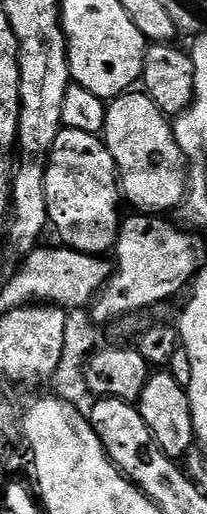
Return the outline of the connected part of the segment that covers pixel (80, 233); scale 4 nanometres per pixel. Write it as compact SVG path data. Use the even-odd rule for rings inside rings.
M62 127L59 138L55 138L53 153L49 159L49 169L45 179L47 186L47 210L52 231L61 235L60 243L77 252L105 254L116 245L117 234L121 230L123 211L123 193L119 187L117 163L111 156L111 150L101 136L92 136L83 130L71 130Z

